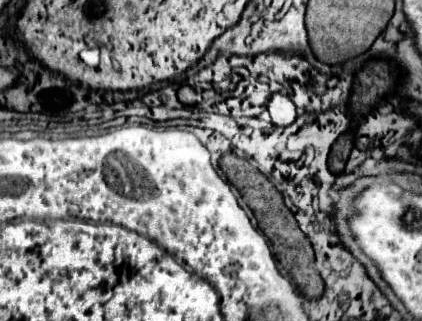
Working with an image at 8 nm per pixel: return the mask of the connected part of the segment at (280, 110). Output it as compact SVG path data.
M274 94L270 104L268 104L268 112L270 112L270 118L272 118L274 126L286 128L294 122L294 104L292 104L290 96Z

